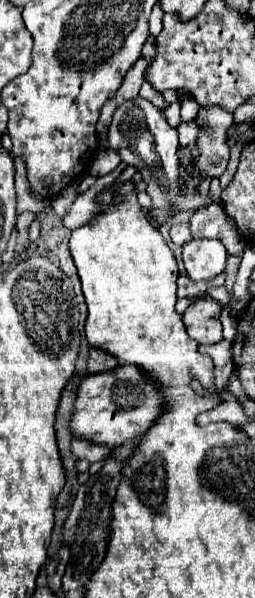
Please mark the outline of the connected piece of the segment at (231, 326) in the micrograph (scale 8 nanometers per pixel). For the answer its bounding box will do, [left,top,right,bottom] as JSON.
[220,306,237,342]

